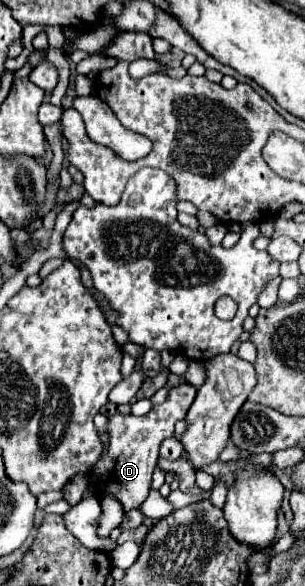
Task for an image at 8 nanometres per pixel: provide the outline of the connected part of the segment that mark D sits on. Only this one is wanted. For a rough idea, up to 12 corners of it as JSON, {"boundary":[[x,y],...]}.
{"boundary":[[184,382],[146,416],[110,416],[100,482],[138,508],[160,442],[174,436],[196,388]]}

